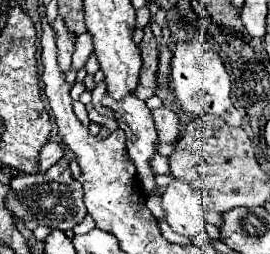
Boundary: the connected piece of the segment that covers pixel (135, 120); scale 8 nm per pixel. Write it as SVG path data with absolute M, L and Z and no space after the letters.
M105 94L103 102L101 102L105 108L113 110L113 120L119 124L119 128L125 132L125 138L127 138L127 152L129 152L129 160L135 164L137 168L137 180L143 188L145 194L155 194L155 172L151 168L151 160L153 156L157 154L157 128L155 128L155 122L153 122L153 116L151 116L151 110L145 106L143 100L139 100L135 94L129 94L127 100L123 102L115 102L113 98L109 98L109 94Z

